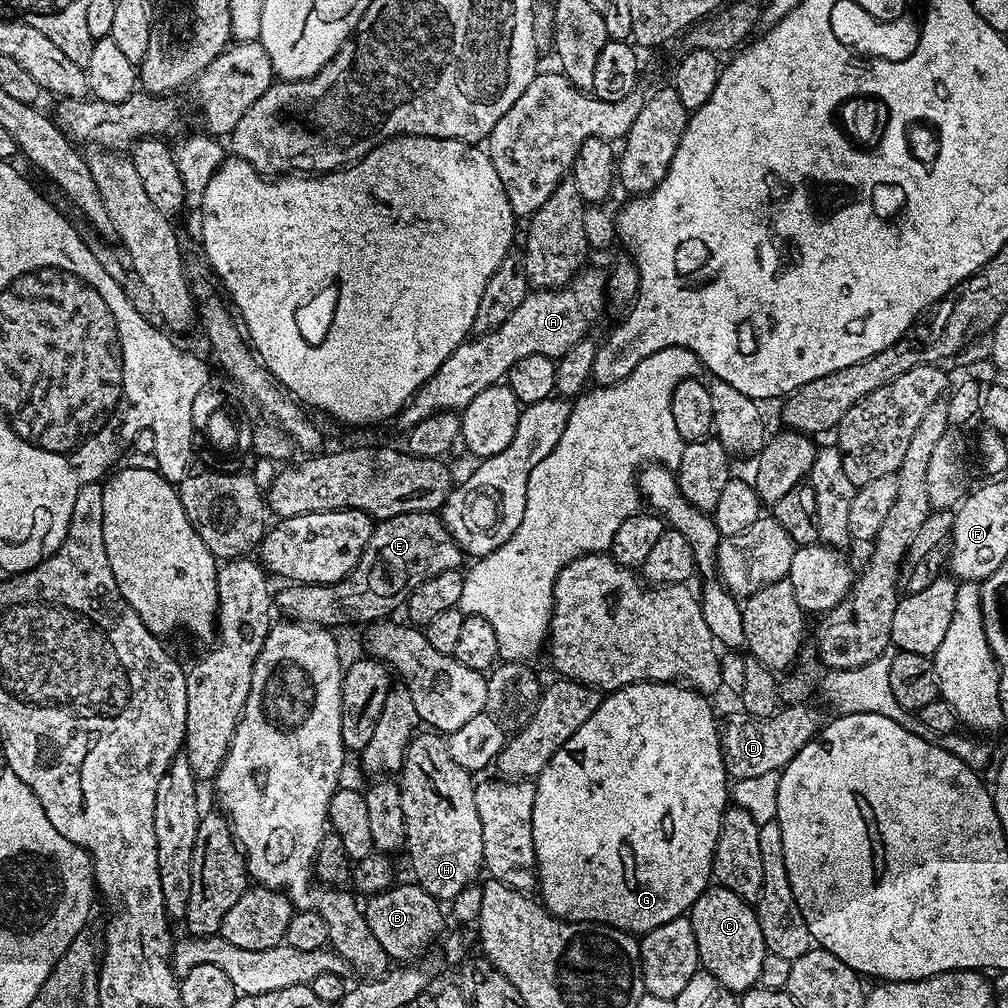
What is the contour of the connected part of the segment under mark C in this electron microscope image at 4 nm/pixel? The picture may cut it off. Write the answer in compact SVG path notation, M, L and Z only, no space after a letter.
M709 886L690 909L694 926L694 942L698 942L698 958L703 971L714 974L726 990L737 994L759 985L762 962L766 955L762 926L758 926L756 909L734 890Z

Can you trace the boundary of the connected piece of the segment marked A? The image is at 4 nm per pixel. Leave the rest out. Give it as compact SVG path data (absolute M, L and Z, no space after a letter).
M591 266L576 273L563 287L529 291L522 306L518 306L518 310L514 310L514 314L510 314L502 326L465 340L456 347L454 354L450 354L450 358L446 358L446 362L442 362L442 366L438 366L434 375L405 404L404 411L399 413L401 429L413 428L418 422L438 412L462 410L474 402L482 390L501 383L518 358L530 358L530 354L559 358L566 354L574 342L585 339L591 333L588 331L599 322L604 304L605 273Z

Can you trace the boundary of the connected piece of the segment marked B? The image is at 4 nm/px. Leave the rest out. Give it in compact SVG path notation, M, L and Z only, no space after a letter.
M415 882L399 884L389 888L387 892L378 892L374 896L367 897L363 905L366 922L370 930L374 930L374 938L378 938L383 948L389 950L395 950L395 948L431 949L437 943L441 933L445 931L445 909L443 912L440 909L443 908L441 901L426 894L426 890L422 890L419 884Z

